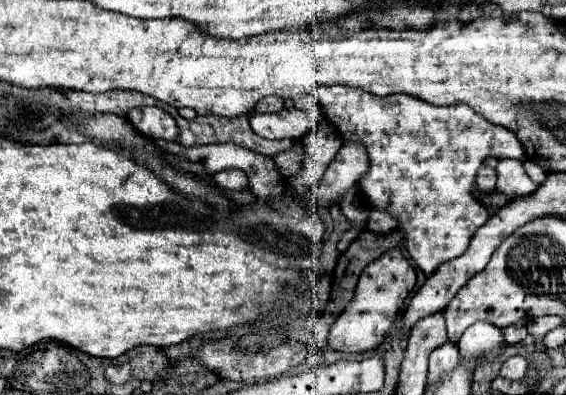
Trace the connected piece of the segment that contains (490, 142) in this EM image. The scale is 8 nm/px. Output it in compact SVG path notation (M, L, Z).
M344 85L318 89L320 104L328 121L340 131L344 141L364 143L370 169L358 181L358 189L368 197L370 205L378 211L388 211L400 219L400 229L406 233L406 245L418 267L430 275L440 263L460 257L474 235L474 231L486 223L488 211L472 197L472 187L480 165L490 157L522 161L522 145L514 133L502 125L494 125L468 105L436 107L418 97L394 93L390 97L378 97L362 89L346 89Z

